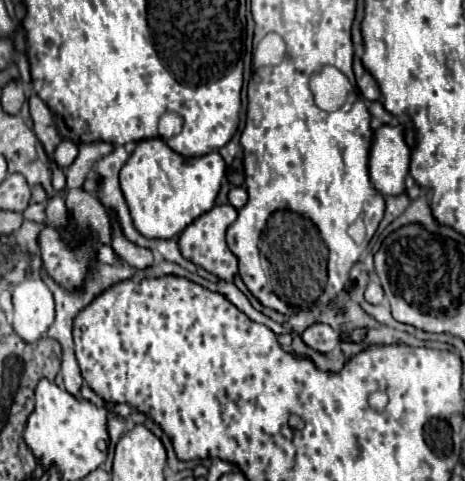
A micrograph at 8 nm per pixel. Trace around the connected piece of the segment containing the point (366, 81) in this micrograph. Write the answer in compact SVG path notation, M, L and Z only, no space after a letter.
M355 58L355 62L353 62L353 72L355 72L355 78L357 78L357 88L363 94L363 98L367 98L371 102L379 100L379 96L381 96L379 86L377 86L375 78L365 70L365 66L361 64L359 58Z

